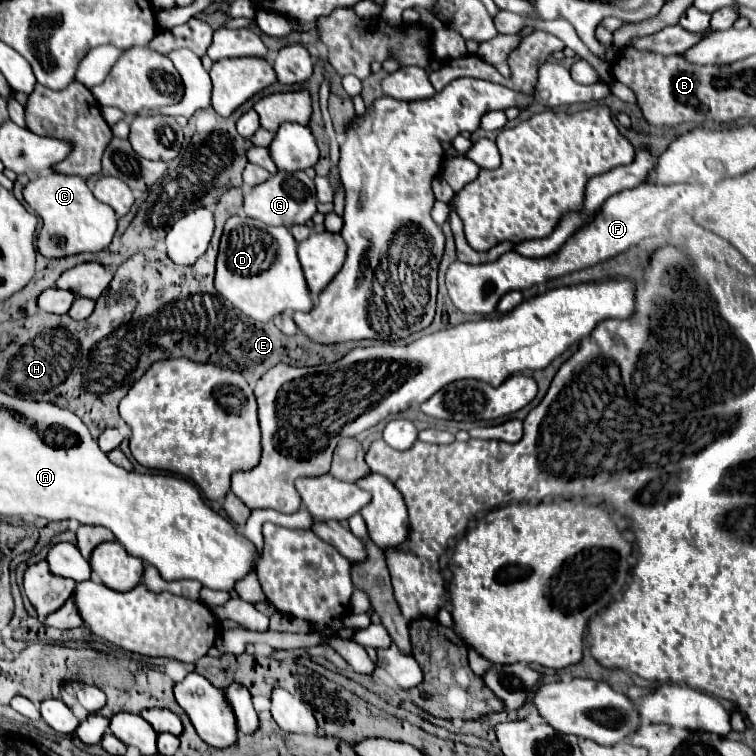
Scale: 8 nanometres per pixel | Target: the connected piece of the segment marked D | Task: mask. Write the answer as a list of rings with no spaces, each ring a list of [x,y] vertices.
[[[230,216],[220,240],[214,278],[216,290],[240,312],[258,322],[268,322],[284,310],[312,310],[314,298],[306,286],[296,246],[298,244],[286,226],[266,226],[264,222],[246,216]]]

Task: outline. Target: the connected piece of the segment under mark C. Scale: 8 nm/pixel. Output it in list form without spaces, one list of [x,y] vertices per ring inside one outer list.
[[[52,172],[26,184],[24,200],[44,220],[38,234],[38,252],[48,258],[72,256],[78,252],[100,252],[104,250],[116,232],[116,214],[110,206],[98,202],[86,182],[78,176],[66,176]]]

